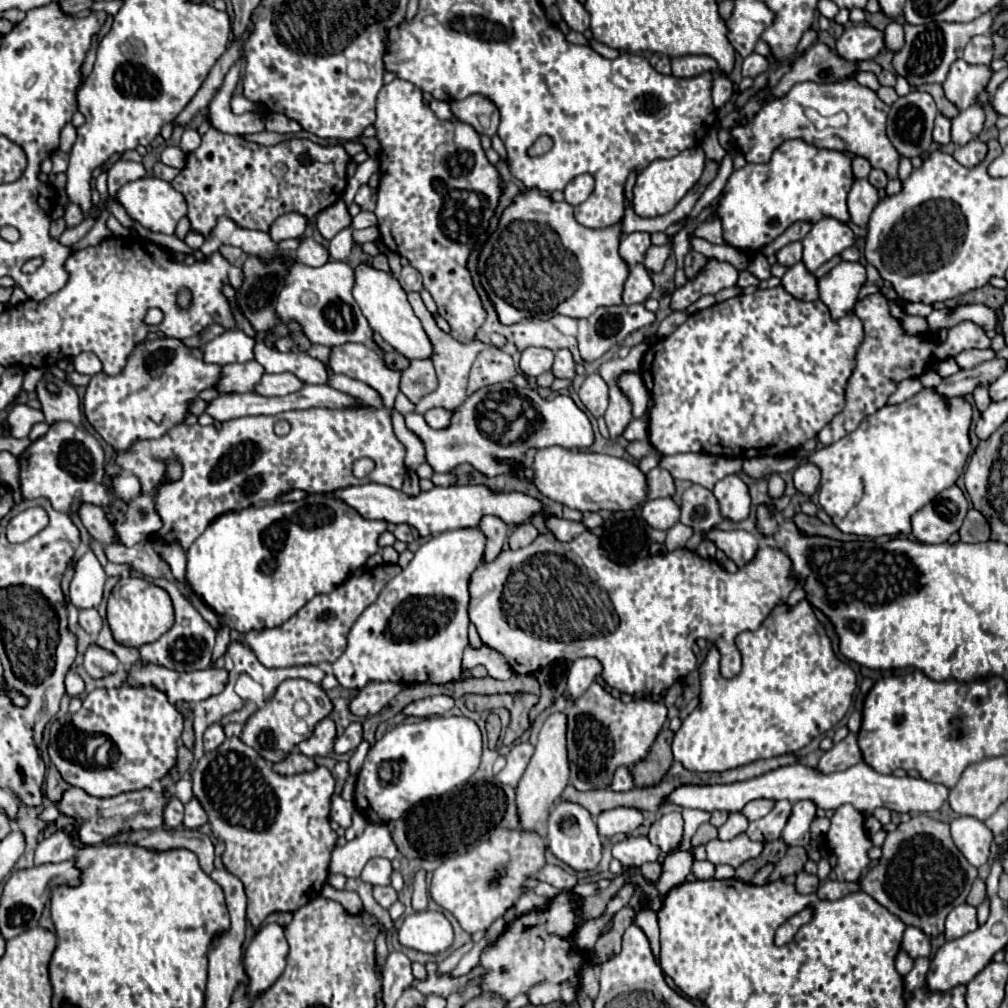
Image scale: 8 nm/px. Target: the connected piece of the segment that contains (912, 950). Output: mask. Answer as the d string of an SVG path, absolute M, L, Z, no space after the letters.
M907 927L903 933L903 943L901 949L909 953L909 957L917 959L917 957L929 957L929 939L925 933L921 933L921 929L917 927Z

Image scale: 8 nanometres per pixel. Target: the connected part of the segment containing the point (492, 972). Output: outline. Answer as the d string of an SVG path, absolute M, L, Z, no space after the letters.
M545 865L539 873L537 879L551 883L553 887L565 887L567 893L555 897L547 911L535 911L529 913L527 917L531 917L529 925L521 925L515 927L513 923L507 925L507 931L497 939L497 943L493 947L483 949L481 953L481 965L477 969L473 969L469 975L459 977L459 979L451 979L449 975L437 977L435 973L435 963L427 963L427 973L429 977L425 981L417 981L413 983L413 987L417 987L423 995L429 993L437 993L447 997L453 991L459 991L467 979L471 979L473 975L479 975L481 971L485 973L485 981L483 981L483 989L491 989L495 993L499 993L505 999L515 997L517 993L529 993L531 995L531 1003L539 1005L539 1003L551 1003L551 1001L573 1001L577 997L577 983L579 983L579 965L583 963L585 955L583 951L579 951L573 941L571 935L575 931L575 923L573 919L581 913L577 901L573 899L573 893L569 891L571 887L577 885L577 877L571 873L565 873L563 869L555 867L555 865Z

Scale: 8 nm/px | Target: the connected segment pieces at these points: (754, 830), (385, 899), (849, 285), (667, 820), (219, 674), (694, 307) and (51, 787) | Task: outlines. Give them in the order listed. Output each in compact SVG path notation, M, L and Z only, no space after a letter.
M777 801L769 815L749 823L747 837L753 841L761 841L761 843L779 839L789 815L791 815L791 803L789 801Z
M374 886L373 896L375 900L385 909L388 909L397 901L397 891L392 886Z
M841 261L825 277L819 279L821 301L829 307L833 319L847 315L855 307L859 289L865 281L865 267L861 263L849 261Z
M671 811L661 815L661 819L657 819L655 825L651 825L649 841L657 843L663 851L669 851L679 845L681 833L683 833L683 817L679 811Z
M137 663L131 667L129 671L129 685L155 685L157 689L163 691L168 698L168 701L172 704L177 701L203 701L203 699L209 699L217 693L221 693L227 685L227 679L229 679L229 671L227 669L205 669L205 671L191 671L191 673L177 673L177 671L171 671L171 669L165 669L165 667L159 667L159 665L143 665L143 663Z
M705 295L701 297L698 301L690 305L685 311L688 314L697 313L697 311L701 311L701 309L705 309L707 307L710 307L711 305L714 305L716 303L715 296L713 295Z
M51 765L49 775L47 775L47 791L45 791L45 797L47 797L51 803L59 803L61 797L63 797L63 793L67 791L67 787L69 787L69 785L61 779L59 771Z

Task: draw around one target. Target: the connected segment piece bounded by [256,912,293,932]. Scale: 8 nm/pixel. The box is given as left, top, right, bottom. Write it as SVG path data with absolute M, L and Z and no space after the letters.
M291 912L273 913L269 915L267 919L265 919L263 924L259 928L256 929L256 932L260 931L264 925L273 922L278 923L281 926L286 926L292 921L292 918L293 918L293 914Z

